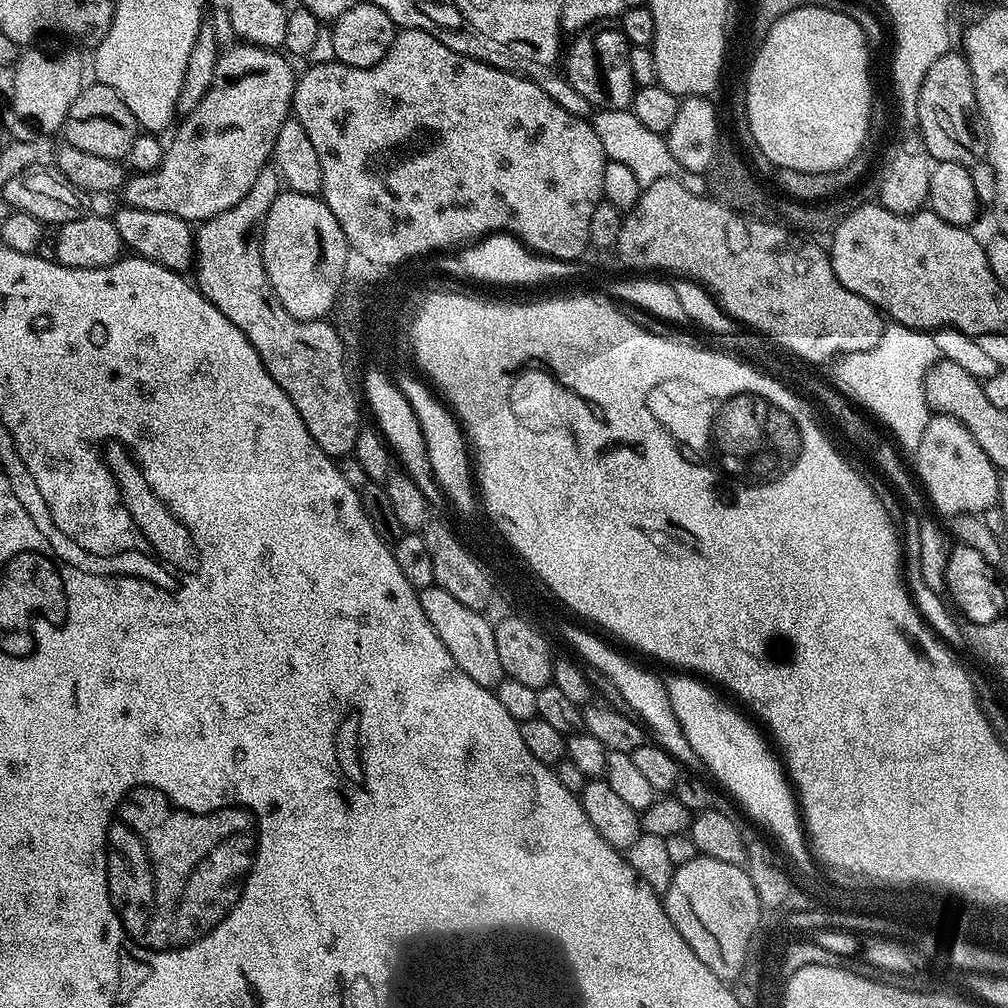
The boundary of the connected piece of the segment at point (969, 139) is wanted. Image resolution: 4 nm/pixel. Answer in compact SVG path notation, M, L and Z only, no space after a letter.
M950 50L922 78L918 94L918 134L926 142L933 161L979 164L987 157L988 138L982 127L976 87L967 60L959 51Z

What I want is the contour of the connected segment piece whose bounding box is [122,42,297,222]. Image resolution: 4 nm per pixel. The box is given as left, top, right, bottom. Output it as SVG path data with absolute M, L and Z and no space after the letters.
M243 42L221 51L218 66L214 70L214 82L206 90L202 102L193 112L187 113L175 129L176 137L165 147L160 167L153 172L132 174L125 179L122 189L123 203L138 210L154 210L162 214L174 214L189 222L203 222L230 210L254 186L254 178L269 167L278 130L292 112L292 95L297 77L279 51L259 48Z

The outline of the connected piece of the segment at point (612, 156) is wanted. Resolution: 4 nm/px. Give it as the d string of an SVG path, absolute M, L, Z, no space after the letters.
M609 108L597 111L594 116L594 127L598 138L602 138L602 150L609 160L614 162L622 162L622 166L627 168L634 174L634 178L638 178L641 189L649 188L654 182L658 182L662 178L670 178L671 180L680 180L682 186L686 186L686 190L690 190L690 194L705 195L708 192L707 179L701 173L691 172L682 166L678 166L678 161L674 159L674 154L670 154L667 139L661 133L649 130L646 126L642 126L642 122L638 122L638 118L631 110L610 110Z

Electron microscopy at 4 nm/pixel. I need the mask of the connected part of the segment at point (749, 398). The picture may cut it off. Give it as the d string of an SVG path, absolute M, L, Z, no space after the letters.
M750 393L731 396L720 405L716 416L712 419L710 435L716 444L728 456L756 456L759 452L781 452L787 458L795 457L800 451L800 431L786 414L786 410L778 410L766 398L752 396Z

